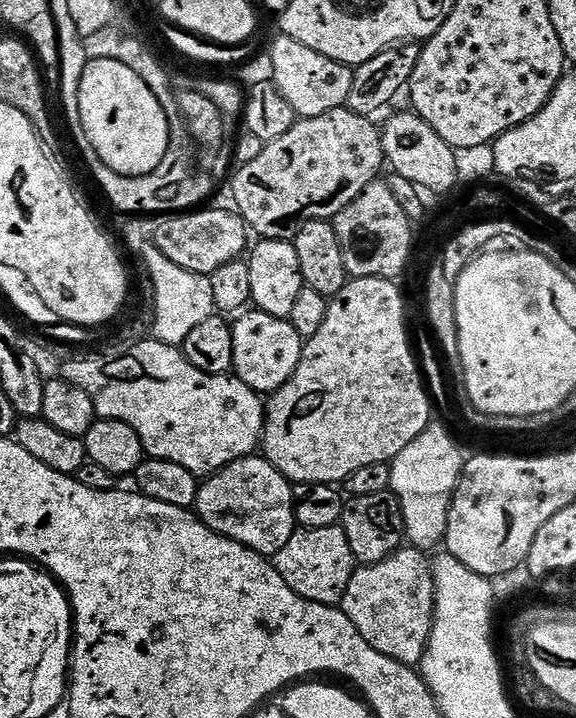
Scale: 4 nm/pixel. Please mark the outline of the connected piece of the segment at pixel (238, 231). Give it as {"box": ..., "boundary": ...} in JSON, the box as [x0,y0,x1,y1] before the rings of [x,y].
{"box":[150,208,250,278],"boundary":[[[230,208],[193,211],[191,214],[172,214],[150,234],[150,241],[166,254],[175,265],[192,271],[194,274],[208,278],[224,264],[237,259],[242,251],[247,251],[250,228],[239,211]]]}

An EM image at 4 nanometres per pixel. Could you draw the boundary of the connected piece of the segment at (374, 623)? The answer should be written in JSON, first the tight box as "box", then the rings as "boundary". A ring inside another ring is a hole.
{"box":[342,546,433,666],"boundary":[[[411,546],[401,547],[381,564],[357,567],[342,593],[343,619],[351,625],[356,635],[375,652],[405,666],[419,665],[432,636],[433,569],[428,568],[424,556],[423,551]]]}

